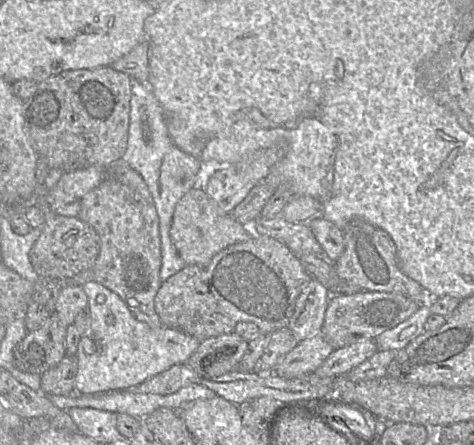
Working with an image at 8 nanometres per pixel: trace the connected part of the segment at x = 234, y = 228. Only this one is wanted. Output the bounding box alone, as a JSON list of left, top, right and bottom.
[170,188,254,265]

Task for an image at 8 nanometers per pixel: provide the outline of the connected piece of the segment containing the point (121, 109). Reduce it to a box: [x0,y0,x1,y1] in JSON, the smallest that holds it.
[23,66,131,172]

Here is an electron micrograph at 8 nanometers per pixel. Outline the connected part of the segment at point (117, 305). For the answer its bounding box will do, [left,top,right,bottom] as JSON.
[75,280,201,394]

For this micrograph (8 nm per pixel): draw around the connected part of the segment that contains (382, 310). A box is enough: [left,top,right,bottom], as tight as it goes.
[320,291,419,349]

